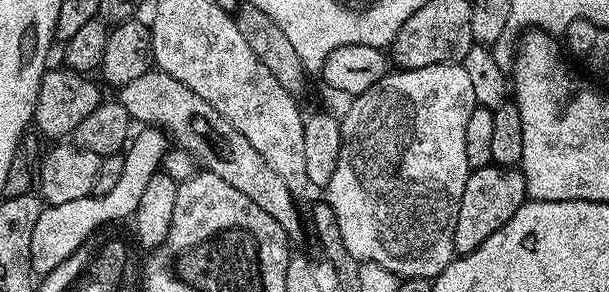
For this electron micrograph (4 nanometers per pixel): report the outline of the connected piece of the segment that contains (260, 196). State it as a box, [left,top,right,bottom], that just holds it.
[116,69,302,241]

